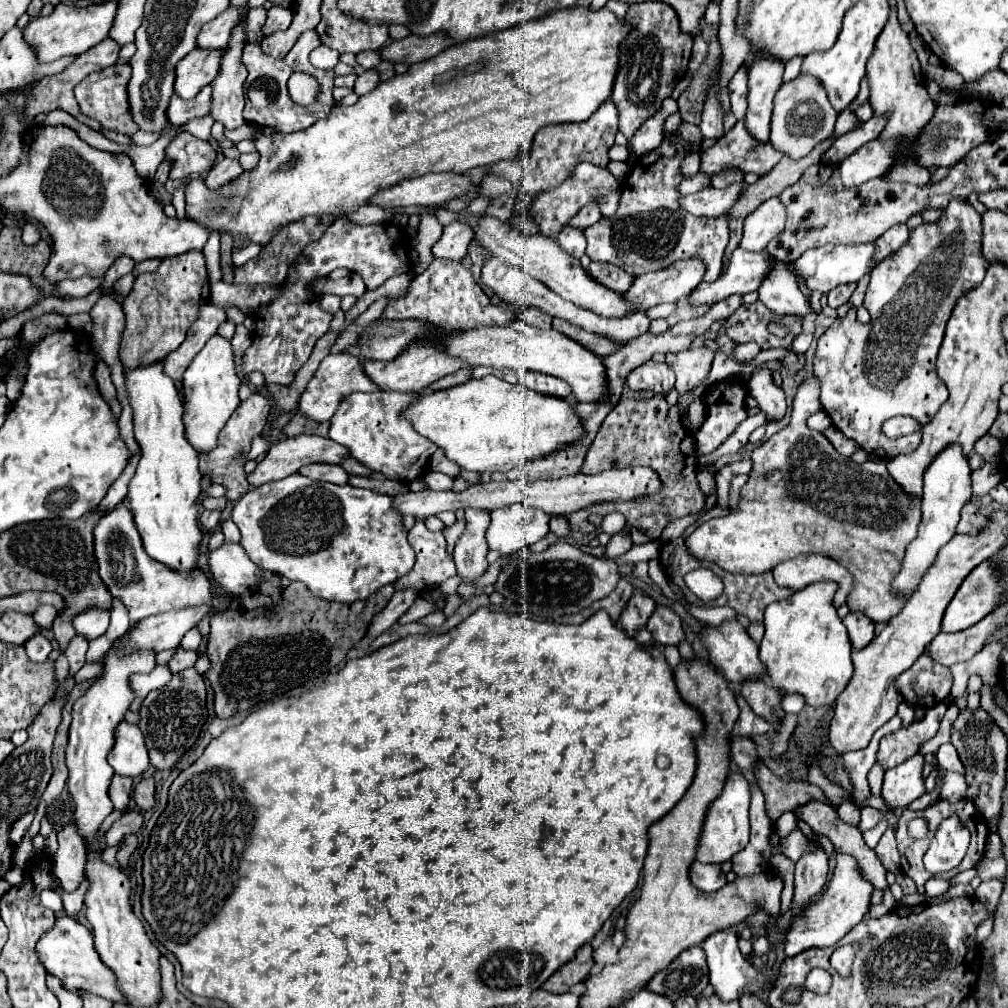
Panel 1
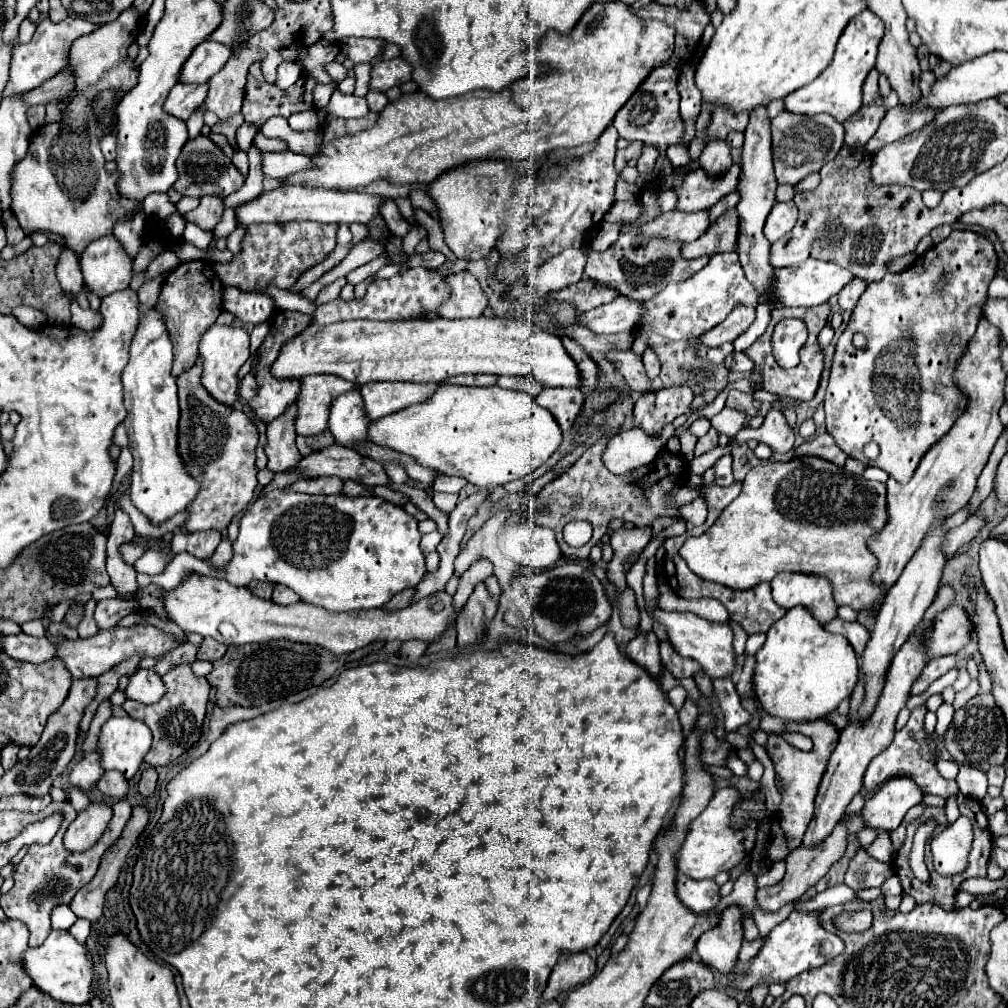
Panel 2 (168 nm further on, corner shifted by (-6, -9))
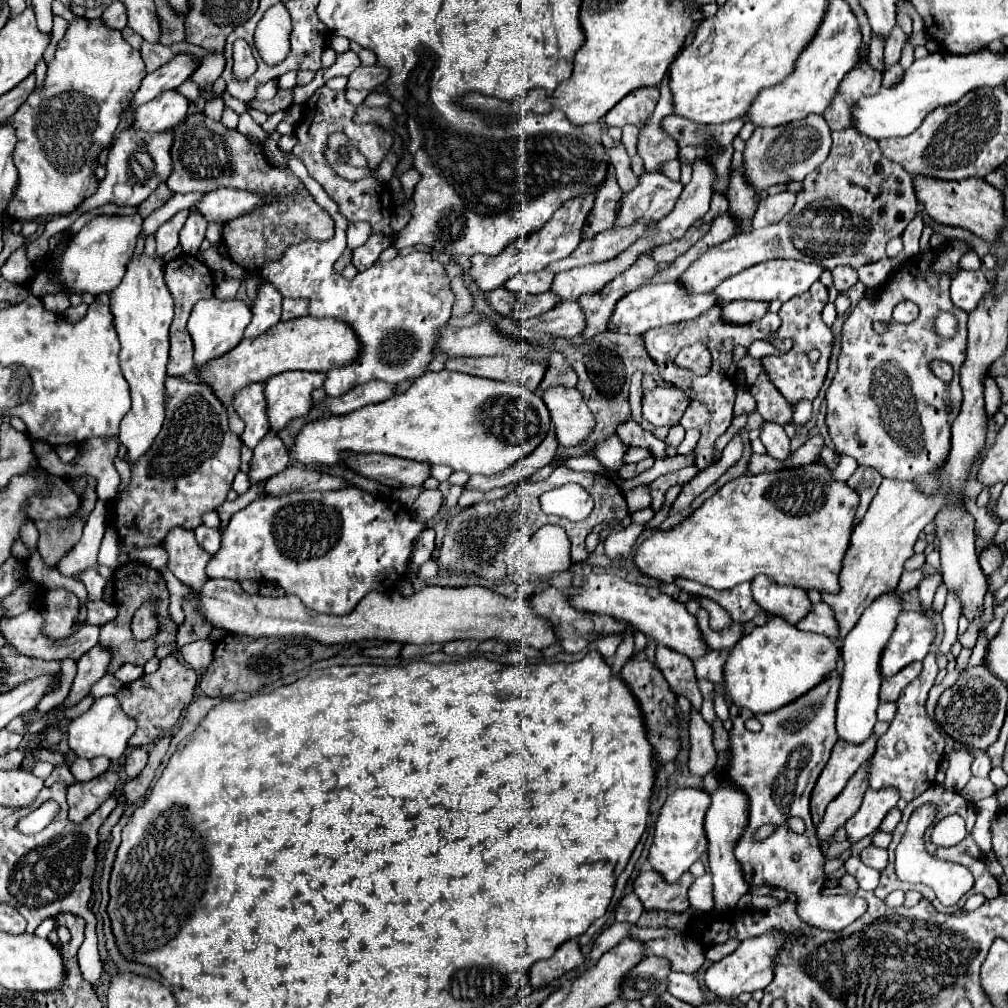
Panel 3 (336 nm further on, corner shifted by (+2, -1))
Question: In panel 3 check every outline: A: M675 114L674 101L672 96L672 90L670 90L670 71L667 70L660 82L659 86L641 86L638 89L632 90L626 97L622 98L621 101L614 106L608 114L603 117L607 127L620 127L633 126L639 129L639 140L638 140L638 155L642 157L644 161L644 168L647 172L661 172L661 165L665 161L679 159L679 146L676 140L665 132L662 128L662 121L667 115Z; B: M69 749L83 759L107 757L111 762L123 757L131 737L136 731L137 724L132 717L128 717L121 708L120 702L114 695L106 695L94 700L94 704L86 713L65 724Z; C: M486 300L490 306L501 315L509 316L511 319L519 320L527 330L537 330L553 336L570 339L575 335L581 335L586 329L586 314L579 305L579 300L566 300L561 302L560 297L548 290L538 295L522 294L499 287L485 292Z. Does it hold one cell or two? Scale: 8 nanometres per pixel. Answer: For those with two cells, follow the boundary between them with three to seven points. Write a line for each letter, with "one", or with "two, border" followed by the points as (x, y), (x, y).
A: two, border (659, 86), (660, 96), (655, 109), (644, 126), (639, 130)
B: one
C: two, border (560, 302), (542, 314), (528, 318), (522, 323)

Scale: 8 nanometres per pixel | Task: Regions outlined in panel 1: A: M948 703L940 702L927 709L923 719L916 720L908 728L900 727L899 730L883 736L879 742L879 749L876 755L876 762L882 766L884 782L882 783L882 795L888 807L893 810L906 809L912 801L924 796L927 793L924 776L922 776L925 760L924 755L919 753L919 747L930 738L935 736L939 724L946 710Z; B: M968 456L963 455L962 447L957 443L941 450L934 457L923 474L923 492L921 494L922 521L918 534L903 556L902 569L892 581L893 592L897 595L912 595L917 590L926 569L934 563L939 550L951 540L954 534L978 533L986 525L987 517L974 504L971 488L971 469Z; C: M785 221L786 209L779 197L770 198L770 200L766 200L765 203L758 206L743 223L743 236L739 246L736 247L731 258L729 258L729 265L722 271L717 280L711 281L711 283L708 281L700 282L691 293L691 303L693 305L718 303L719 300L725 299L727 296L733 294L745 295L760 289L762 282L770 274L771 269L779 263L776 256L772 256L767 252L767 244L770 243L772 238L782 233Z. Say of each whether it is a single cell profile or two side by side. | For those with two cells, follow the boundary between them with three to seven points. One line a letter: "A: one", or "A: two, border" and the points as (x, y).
A: two, border (918, 753), (901, 763), (885, 771)
B: two, border (970, 501), (961, 508), (959, 520), (955, 526), (956, 533)
C: two, border (737, 247), (751, 251), (766, 249)

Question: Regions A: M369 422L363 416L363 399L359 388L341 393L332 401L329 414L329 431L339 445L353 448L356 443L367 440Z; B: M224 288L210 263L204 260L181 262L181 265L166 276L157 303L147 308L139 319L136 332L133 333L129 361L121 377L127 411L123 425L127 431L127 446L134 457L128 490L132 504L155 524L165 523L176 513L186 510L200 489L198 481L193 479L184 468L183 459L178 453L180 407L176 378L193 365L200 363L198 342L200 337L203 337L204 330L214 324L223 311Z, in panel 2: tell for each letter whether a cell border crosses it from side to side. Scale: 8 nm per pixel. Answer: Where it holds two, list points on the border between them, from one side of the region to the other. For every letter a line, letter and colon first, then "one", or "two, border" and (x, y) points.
A: one
B: two, border (156, 305), (164, 315), (165, 327), (172, 343), (173, 359), (170, 373), (175, 378)

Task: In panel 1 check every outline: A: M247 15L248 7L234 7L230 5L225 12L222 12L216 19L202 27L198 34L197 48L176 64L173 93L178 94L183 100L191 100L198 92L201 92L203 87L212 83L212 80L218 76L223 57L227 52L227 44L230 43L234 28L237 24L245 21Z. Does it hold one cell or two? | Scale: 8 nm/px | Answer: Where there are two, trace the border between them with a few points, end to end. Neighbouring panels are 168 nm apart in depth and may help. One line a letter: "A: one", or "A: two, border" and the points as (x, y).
A: two, border (197, 47), (211, 49), (214, 47), (226, 48)

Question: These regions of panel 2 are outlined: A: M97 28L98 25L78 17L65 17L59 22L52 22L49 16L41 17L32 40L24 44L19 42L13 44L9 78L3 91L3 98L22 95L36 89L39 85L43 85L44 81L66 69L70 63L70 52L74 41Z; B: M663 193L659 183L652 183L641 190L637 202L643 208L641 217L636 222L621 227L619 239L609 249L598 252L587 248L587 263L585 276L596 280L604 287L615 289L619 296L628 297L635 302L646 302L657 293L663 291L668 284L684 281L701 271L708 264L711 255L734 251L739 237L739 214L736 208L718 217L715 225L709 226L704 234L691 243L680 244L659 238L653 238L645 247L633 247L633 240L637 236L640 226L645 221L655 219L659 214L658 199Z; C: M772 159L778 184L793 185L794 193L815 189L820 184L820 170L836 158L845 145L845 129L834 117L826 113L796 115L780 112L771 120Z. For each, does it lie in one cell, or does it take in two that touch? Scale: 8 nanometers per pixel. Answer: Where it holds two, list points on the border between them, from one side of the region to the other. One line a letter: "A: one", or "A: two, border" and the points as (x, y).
A: one
B: two, border (682, 244), (679, 253), (684, 258), (690, 259), (702, 255), (709, 257)
C: two, border (819, 172), (816, 170), (793, 185)

